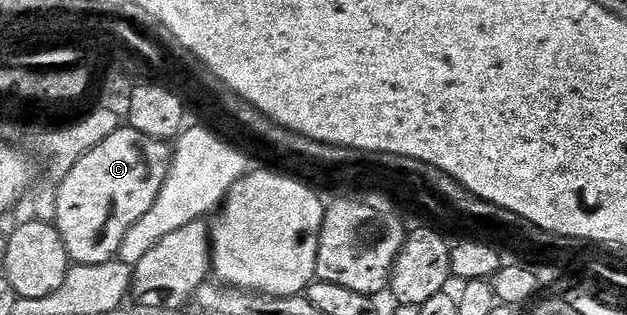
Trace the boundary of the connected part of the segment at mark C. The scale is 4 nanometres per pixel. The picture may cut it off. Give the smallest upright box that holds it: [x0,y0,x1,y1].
[54,125,172,264]

